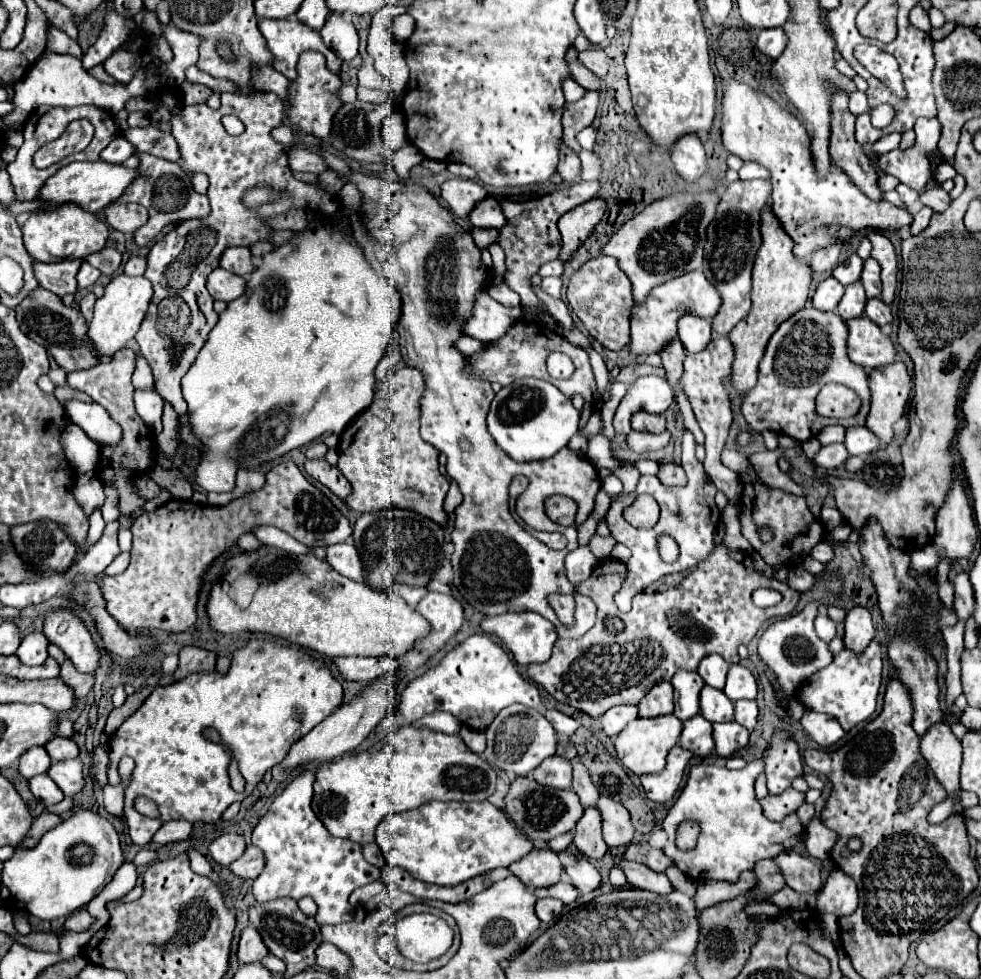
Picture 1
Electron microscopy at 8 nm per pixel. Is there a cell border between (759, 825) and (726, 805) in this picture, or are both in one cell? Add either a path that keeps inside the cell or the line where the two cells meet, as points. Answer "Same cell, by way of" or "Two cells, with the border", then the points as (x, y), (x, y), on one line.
Same cell, by way of (744, 815)

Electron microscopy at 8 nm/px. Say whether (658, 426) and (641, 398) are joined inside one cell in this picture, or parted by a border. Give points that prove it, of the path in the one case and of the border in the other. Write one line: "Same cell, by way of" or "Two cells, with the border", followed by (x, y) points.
Two cells, with the border (632, 431), (630, 421), (633, 417), (633, 414), (636, 414), (638, 411), (645, 411), (650, 412), (651, 414), (664, 415)

